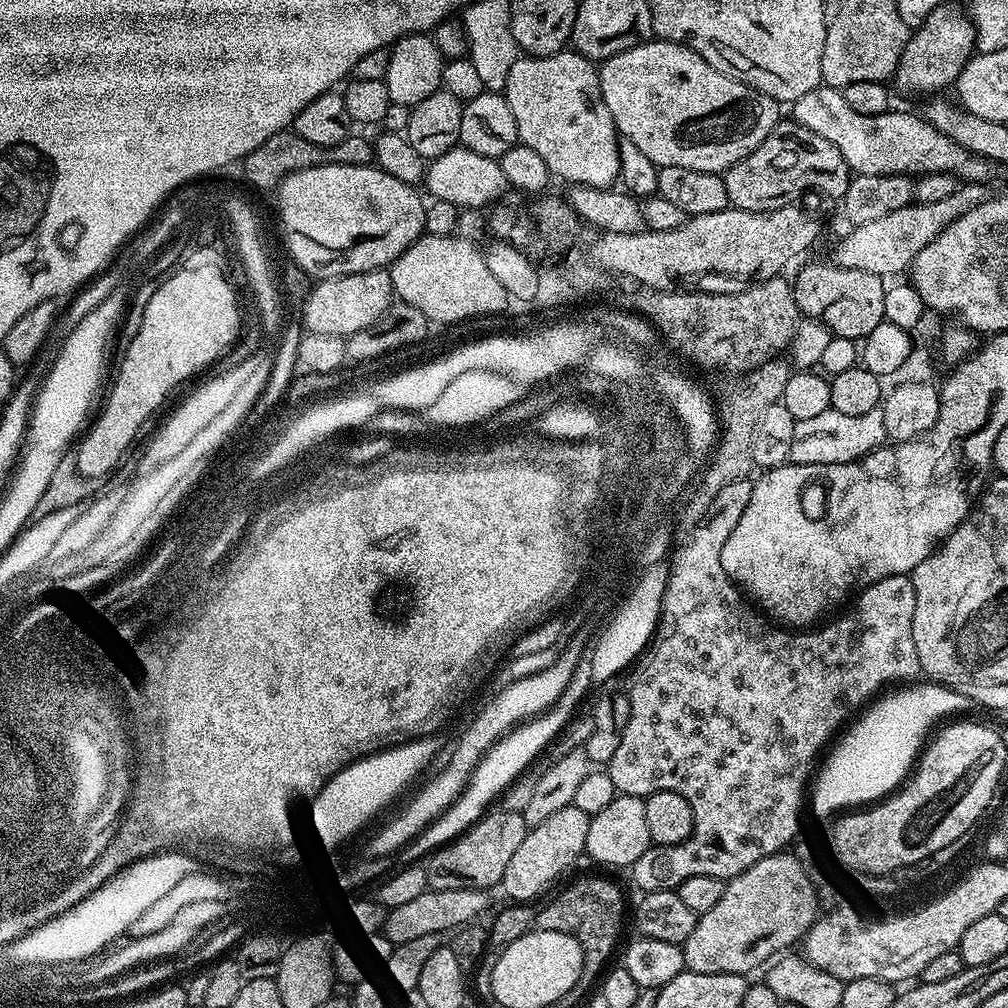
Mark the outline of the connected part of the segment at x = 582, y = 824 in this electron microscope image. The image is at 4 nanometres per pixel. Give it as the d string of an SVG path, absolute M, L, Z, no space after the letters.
M567 804L562 810L550 814L546 822L538 822L538 826L529 828L526 838L522 838L522 846L510 857L506 865L506 874L502 881L502 889L512 902L532 902L535 896L547 884L552 884L579 856L585 855L586 834L590 830L590 817L582 814L573 804Z

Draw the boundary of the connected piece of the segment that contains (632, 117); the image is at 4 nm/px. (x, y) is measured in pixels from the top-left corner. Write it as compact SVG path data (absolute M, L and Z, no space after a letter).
M653 38L644 44L626 50L622 54L614 54L609 60L603 61L599 65L598 71L602 98L606 102L606 110L610 110L612 121L616 123L617 133L623 139L634 142L634 146L638 146L638 150L642 150L642 154L646 154L646 158L650 158L650 162L654 162L657 169L666 166L686 166L686 170L702 170L703 172L723 174L728 171L730 166L734 166L742 158L749 156L782 120L782 116L780 116L781 105L777 100L754 90L749 84L743 84L741 80L735 80L718 70L714 70L714 66L710 66L710 62L706 62L706 58L702 58L687 44L676 44L673 40Z

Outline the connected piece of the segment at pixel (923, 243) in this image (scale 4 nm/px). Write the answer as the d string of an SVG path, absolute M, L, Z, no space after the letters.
M968 182L940 202L919 204L911 202L870 222L855 225L836 246L833 259L846 269L866 270L890 278L902 270L907 271L912 260L923 250L950 222L956 220L966 210L989 199L988 186L982 182Z

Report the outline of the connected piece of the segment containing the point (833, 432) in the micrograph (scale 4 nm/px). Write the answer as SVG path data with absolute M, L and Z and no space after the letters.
M830 407L814 418L796 421L788 459L793 464L841 464L842 462L859 460L868 452L873 452L876 448L881 447L885 440L886 426L882 422L882 410L880 407L869 410L866 414L838 414L838 410Z

